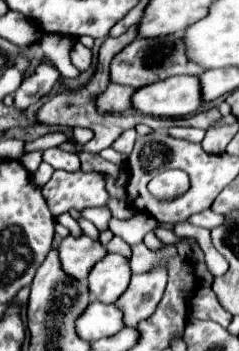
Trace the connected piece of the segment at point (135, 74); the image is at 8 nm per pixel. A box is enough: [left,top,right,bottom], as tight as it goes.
[109,34,203,88]

